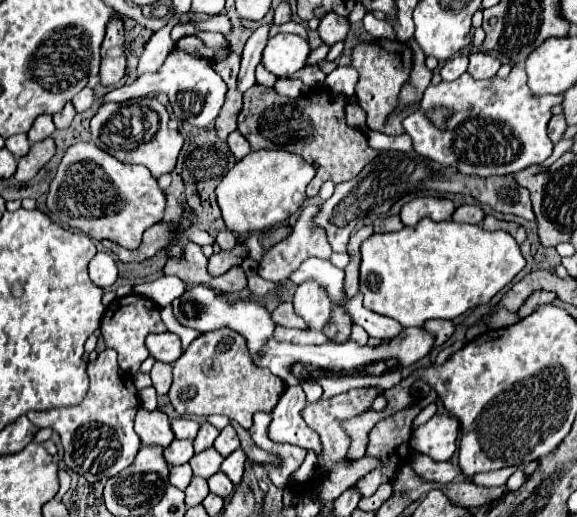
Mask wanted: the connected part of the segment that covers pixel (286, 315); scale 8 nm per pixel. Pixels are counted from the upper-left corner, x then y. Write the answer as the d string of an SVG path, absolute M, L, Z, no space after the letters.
M278 302L278 306L272 310L272 320L286 328L304 328L304 322L292 322L292 304Z

